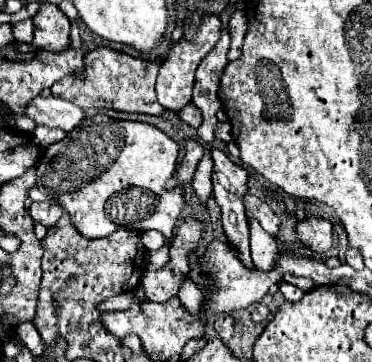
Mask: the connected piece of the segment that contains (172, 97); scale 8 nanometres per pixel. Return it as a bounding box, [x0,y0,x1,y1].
[156,16,220,112]

